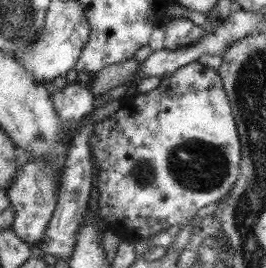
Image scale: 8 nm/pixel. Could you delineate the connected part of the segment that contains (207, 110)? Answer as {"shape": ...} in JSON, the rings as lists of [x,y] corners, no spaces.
{"shape":[[[189,62],[184,66],[178,67],[170,76],[161,77],[160,83],[154,90],[145,93],[136,93],[128,99],[130,106],[122,106],[114,114],[93,124],[88,139],[90,154],[92,154],[92,162],[96,166],[95,182],[96,190],[98,190],[97,216],[106,224],[106,229],[110,230],[120,239],[125,241],[136,241],[139,239],[147,239],[162,230],[166,230],[169,226],[175,224],[187,225],[197,210],[202,206],[208,206],[212,202],[216,202],[220,196],[224,196],[230,190],[238,176],[238,162],[240,162],[240,140],[236,134],[236,123],[230,112],[228,97],[222,89],[222,82],[217,70],[202,65],[201,63]]]}

